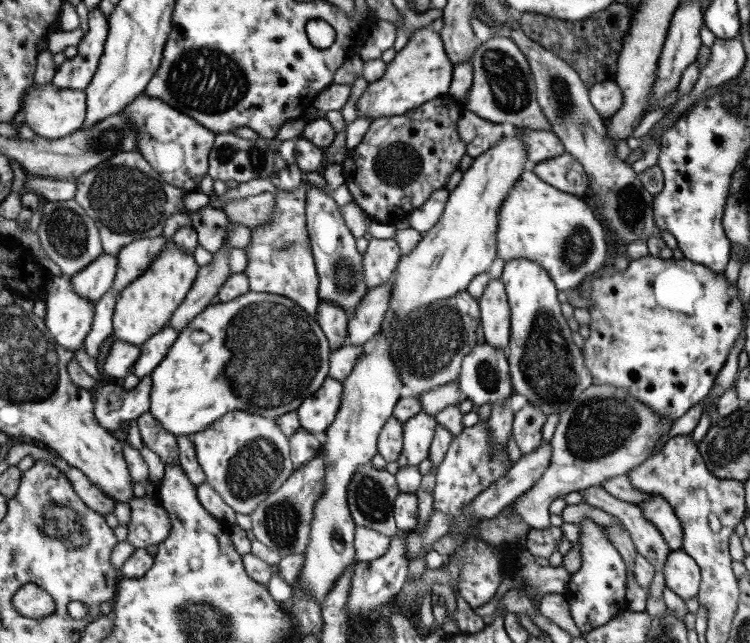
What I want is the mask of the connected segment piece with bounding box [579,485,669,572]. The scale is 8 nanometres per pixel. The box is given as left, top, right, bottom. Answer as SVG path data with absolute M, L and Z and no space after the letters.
M601 485L579 491L583 491L583 501L613 515L629 533L636 552L650 562L654 572L662 572L668 546L658 528L645 518L641 506L617 500Z

